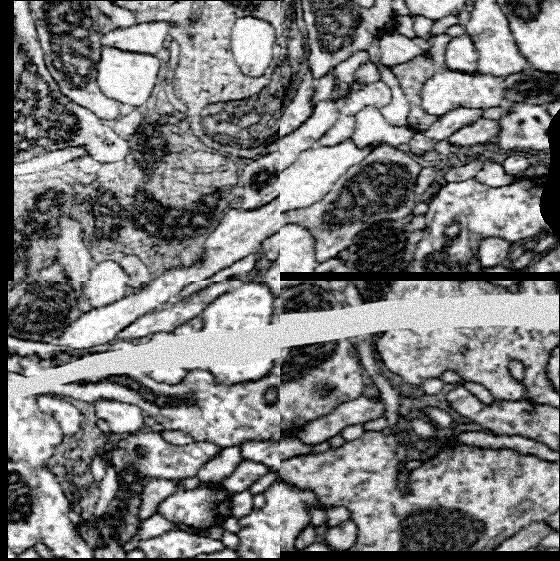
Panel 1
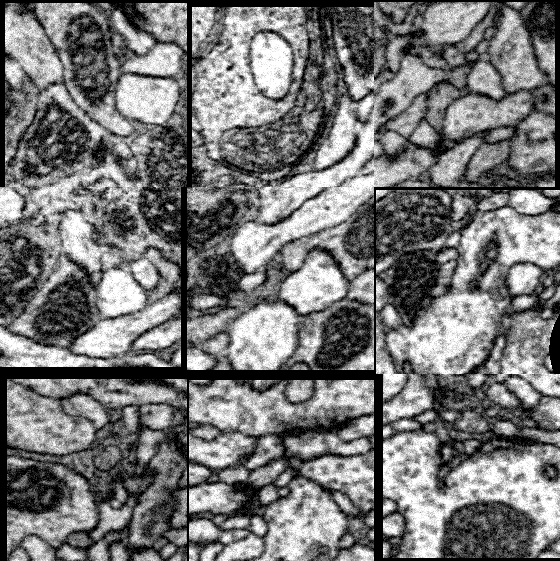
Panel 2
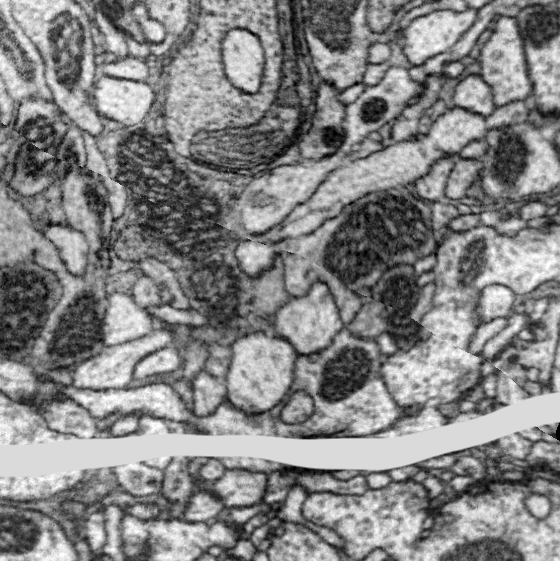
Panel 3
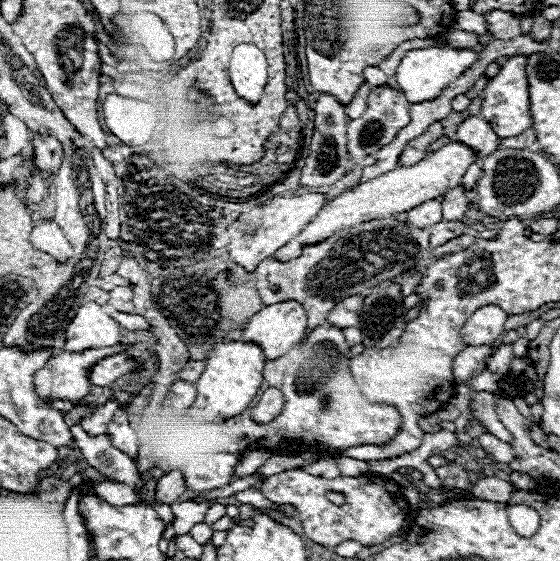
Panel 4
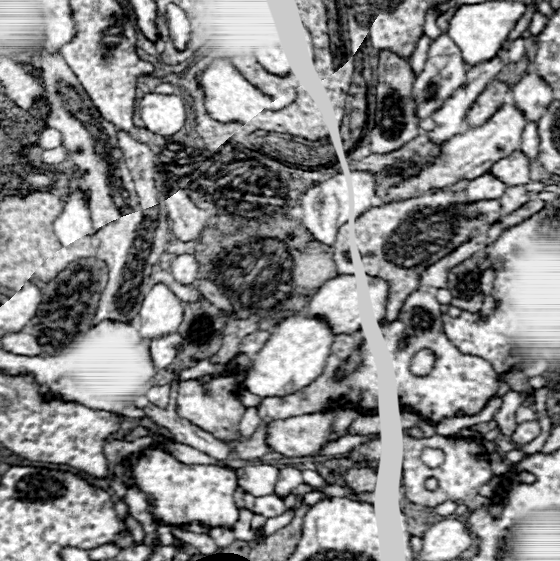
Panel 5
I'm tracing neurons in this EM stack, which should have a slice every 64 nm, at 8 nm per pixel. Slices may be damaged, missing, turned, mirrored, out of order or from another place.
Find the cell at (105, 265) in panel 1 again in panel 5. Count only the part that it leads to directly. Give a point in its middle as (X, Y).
(160, 315)

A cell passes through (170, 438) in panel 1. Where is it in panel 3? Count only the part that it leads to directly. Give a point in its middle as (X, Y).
(213, 471)

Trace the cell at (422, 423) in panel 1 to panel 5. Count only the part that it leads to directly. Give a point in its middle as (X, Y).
(526, 432)

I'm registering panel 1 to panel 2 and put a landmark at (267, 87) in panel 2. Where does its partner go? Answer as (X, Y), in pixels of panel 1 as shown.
(249, 63)

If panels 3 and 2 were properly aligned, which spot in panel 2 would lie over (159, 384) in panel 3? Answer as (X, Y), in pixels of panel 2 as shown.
(150, 358)

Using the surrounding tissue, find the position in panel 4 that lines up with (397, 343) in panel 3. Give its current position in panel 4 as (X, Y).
(365, 340)

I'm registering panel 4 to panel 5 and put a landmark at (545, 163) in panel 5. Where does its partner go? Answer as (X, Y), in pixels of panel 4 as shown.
(478, 205)

